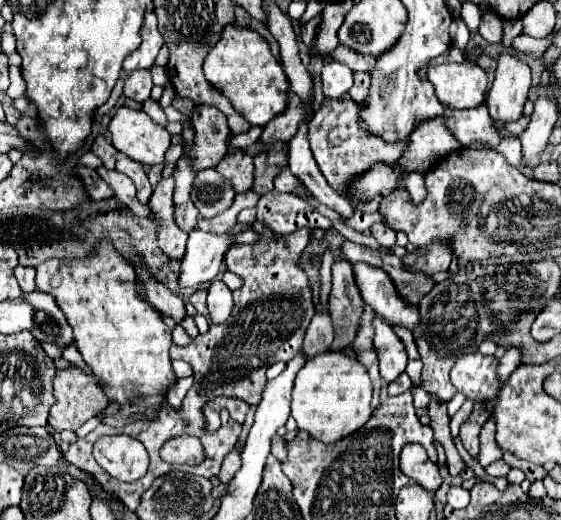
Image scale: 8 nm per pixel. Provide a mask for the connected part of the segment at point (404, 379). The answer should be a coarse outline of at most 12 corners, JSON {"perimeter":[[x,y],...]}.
{"perimeter":[[400,374],[398,380],[388,384],[388,396],[410,390],[408,374]]}

